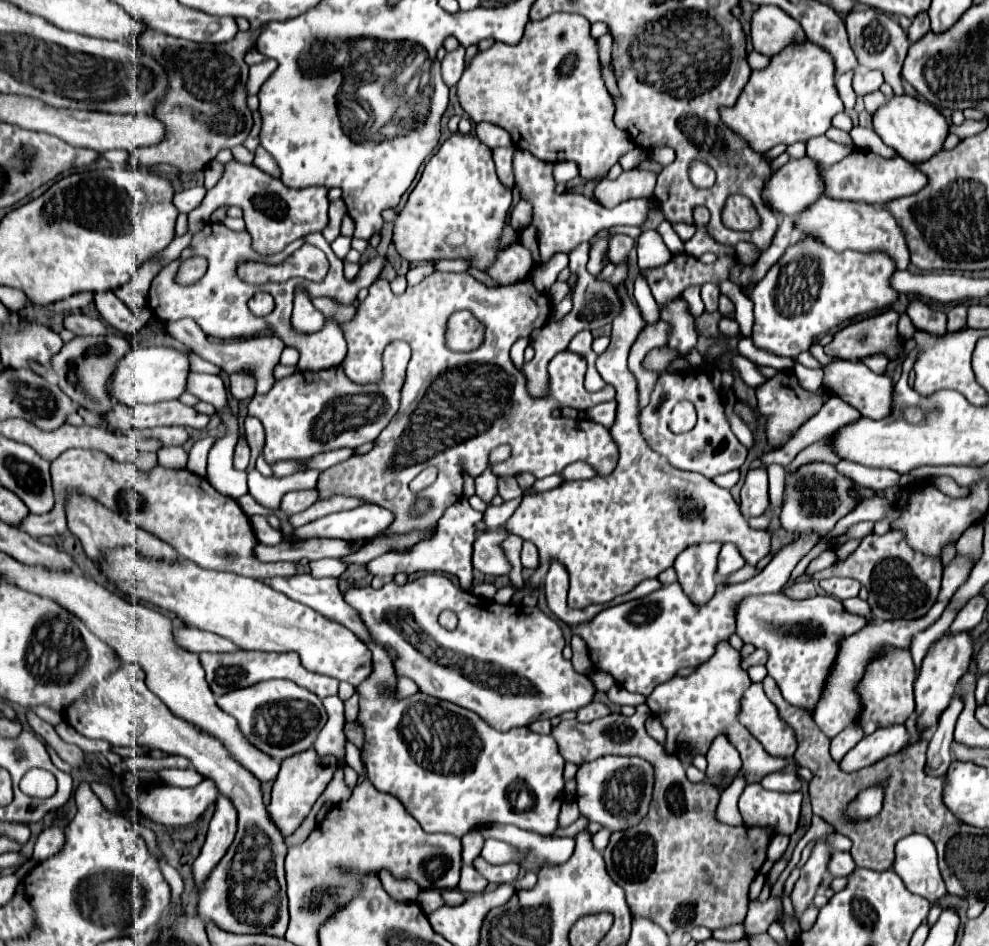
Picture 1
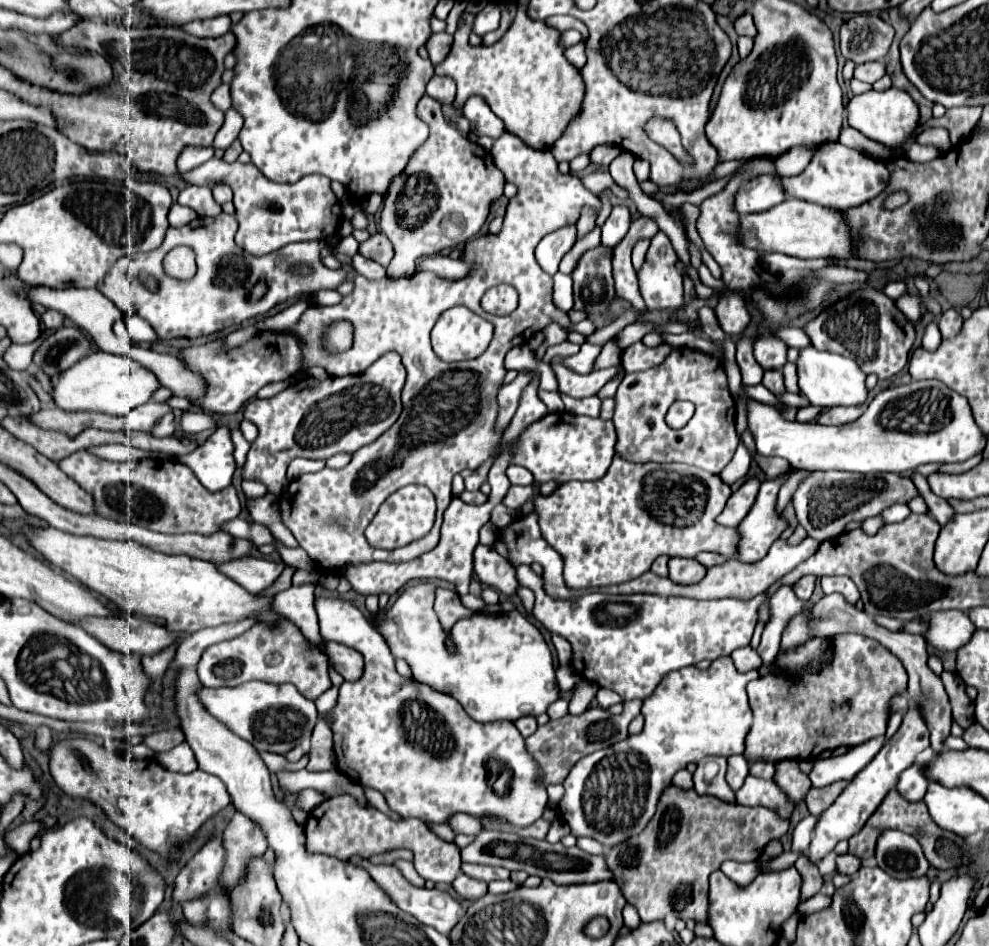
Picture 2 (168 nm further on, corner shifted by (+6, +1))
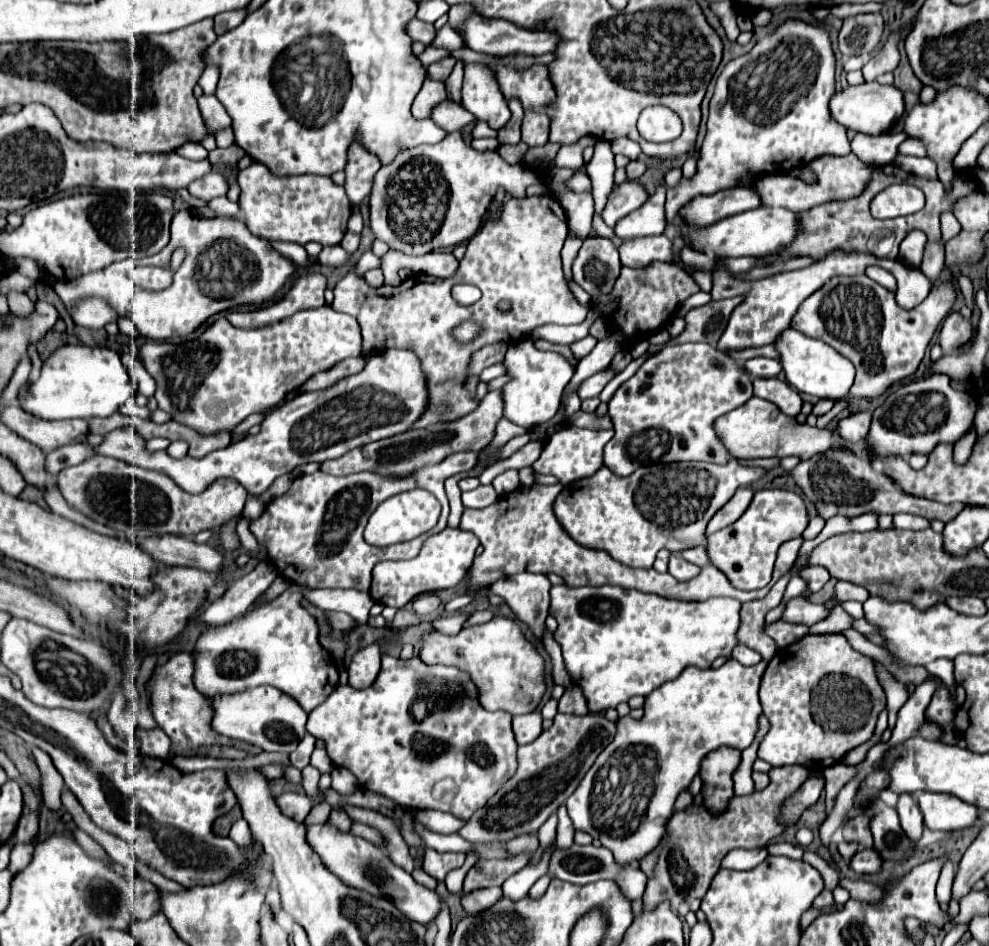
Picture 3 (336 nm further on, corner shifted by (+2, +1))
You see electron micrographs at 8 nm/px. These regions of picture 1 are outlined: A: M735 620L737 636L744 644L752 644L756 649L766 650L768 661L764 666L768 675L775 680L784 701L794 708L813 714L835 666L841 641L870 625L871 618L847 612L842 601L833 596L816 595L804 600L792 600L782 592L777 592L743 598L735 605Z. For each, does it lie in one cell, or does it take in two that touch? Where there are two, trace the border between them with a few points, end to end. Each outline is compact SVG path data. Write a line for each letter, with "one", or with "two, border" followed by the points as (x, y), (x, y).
A: one

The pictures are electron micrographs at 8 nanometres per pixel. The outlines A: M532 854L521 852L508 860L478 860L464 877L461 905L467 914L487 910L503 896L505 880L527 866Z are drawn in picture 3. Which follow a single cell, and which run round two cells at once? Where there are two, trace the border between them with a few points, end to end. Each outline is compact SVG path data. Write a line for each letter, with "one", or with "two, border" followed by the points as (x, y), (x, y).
A: two, border (501, 886), (486, 886), (462, 892)

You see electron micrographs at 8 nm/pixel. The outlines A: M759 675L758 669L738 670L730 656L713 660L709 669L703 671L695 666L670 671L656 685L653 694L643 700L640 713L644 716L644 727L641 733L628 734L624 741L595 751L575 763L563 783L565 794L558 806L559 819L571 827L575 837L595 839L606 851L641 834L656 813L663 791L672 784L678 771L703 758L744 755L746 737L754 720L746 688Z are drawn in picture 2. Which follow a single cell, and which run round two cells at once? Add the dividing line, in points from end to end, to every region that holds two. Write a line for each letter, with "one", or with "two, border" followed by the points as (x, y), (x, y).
A: one

